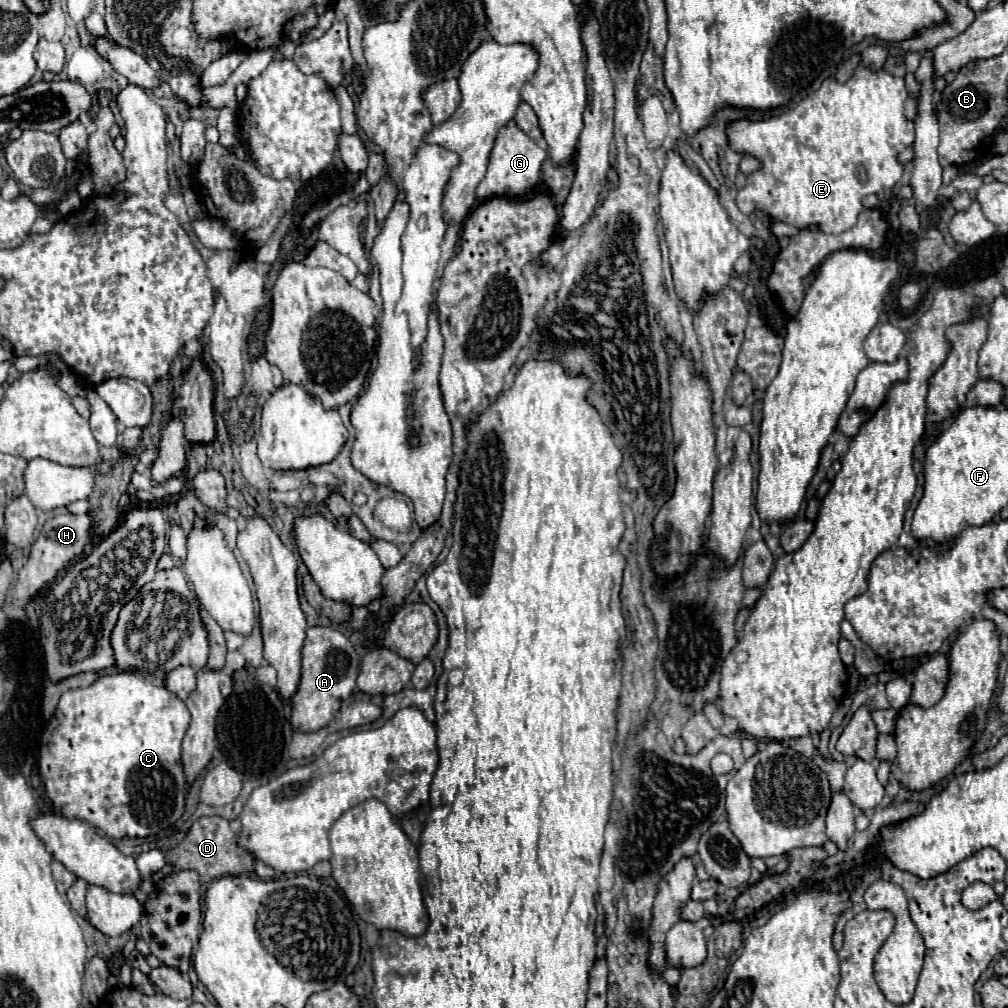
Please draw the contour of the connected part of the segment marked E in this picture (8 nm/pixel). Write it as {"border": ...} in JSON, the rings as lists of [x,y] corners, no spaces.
{"border":[[[859,65],[847,83],[825,79],[821,89],[781,117],[731,123],[729,145],[763,161],[763,167],[747,175],[745,187],[737,191],[741,213],[759,209],[797,229],[811,225],[825,233],[851,229],[863,209],[861,199],[869,193],[887,199],[903,175],[897,155],[915,139],[913,123],[903,113],[905,99],[907,89],[901,77]]]}

